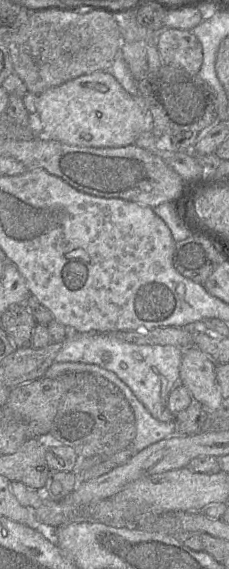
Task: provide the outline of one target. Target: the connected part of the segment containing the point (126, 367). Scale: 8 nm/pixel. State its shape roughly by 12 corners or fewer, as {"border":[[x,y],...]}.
{"border":[[68,329],[54,362],[115,373],[158,421],[183,349]]}

